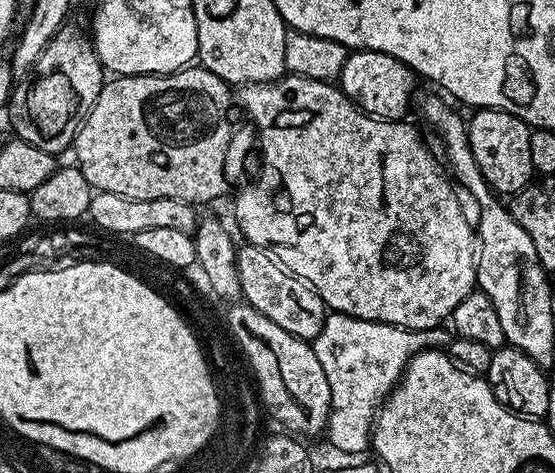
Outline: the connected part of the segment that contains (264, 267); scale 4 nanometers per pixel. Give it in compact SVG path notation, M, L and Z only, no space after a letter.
M241 245L237 248L237 269L241 299L259 313L295 337L312 341L319 336L327 316L325 302L309 283L295 277L280 261L262 247Z

